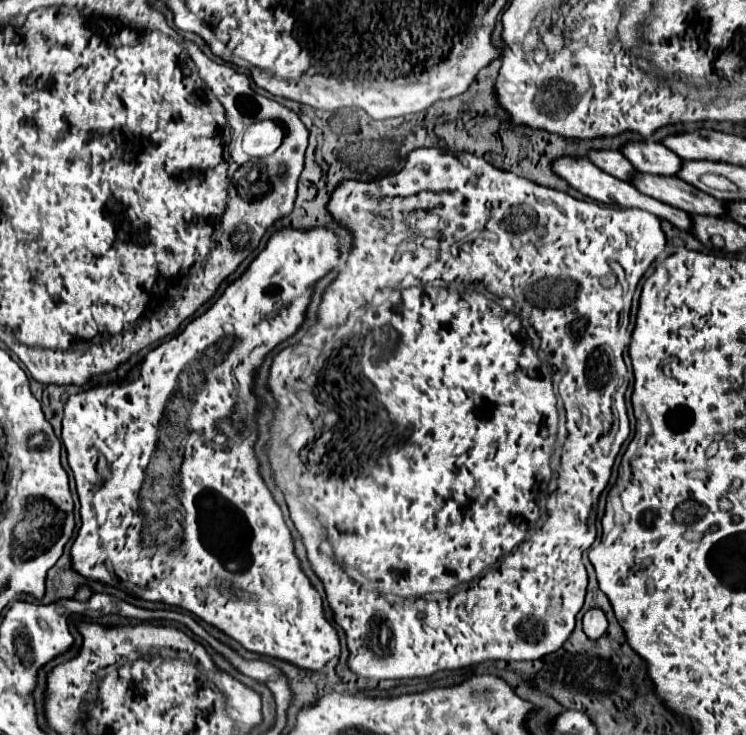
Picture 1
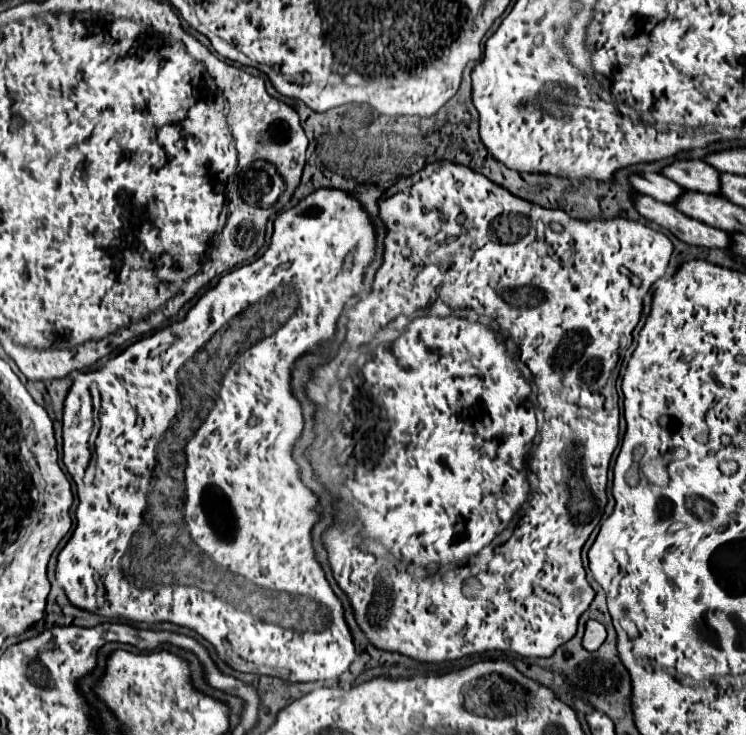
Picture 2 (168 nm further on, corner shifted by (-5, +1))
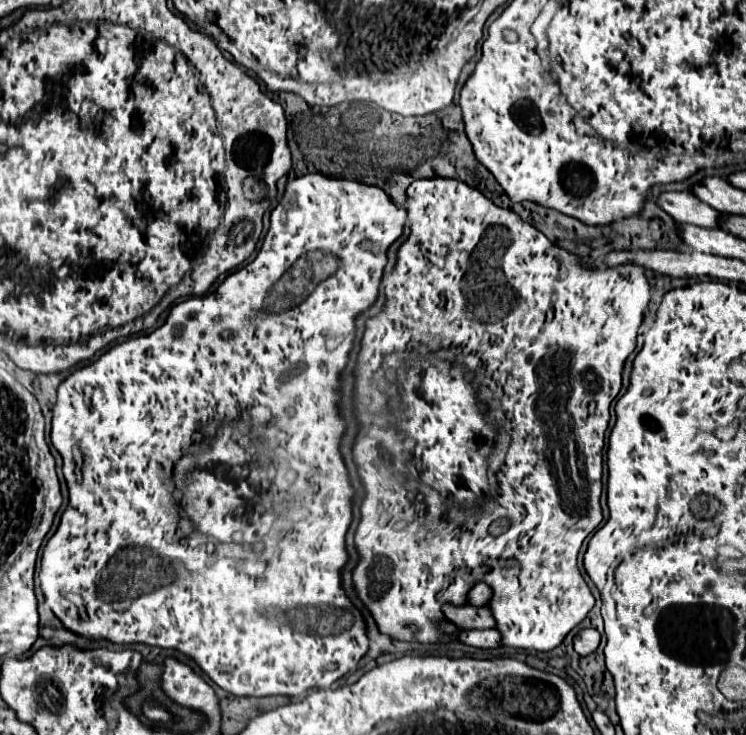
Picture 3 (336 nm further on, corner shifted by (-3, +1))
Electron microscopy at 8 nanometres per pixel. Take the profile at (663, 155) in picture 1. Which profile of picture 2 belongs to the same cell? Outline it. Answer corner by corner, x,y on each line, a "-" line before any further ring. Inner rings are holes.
677,160
663,170
667,178
677,182
685,190
703,194
721,194
719,172
701,160

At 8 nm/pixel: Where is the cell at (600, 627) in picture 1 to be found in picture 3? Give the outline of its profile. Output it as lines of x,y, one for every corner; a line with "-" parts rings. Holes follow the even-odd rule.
587,628
587,630
581,630
577,636
575,636
575,650
585,656
585,654
593,654
599,646
599,640
601,640
601,634
595,630
595,628

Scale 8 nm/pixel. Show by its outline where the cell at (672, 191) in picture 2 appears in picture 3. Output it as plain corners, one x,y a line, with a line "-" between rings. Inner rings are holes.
661,192
657,206
679,224
697,224
703,228
719,226
719,212
703,204
691,192

